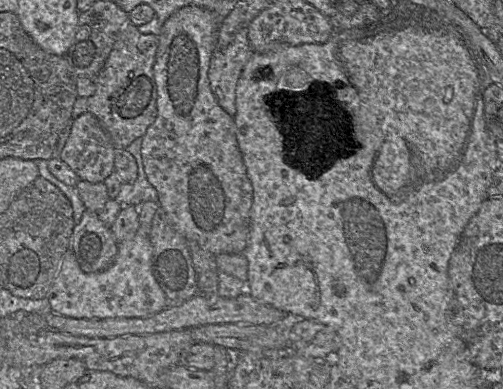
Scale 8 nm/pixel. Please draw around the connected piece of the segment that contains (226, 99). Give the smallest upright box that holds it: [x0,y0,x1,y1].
[208,28,252,118]

